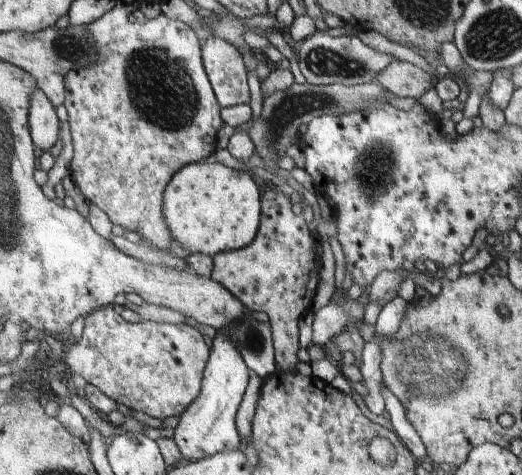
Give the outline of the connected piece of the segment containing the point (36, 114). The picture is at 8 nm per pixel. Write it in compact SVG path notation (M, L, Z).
M42 89L34 93L30 118L28 118L30 134L34 145L44 152L52 150L58 144L58 140L62 140L61 120L54 107L56 107L55 104Z

